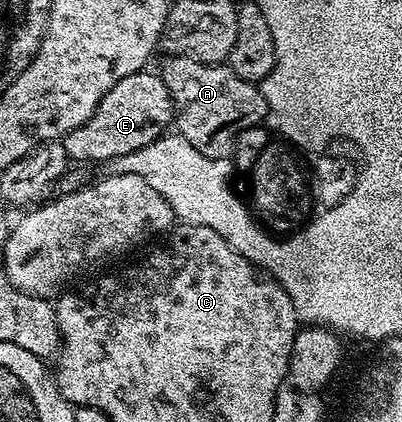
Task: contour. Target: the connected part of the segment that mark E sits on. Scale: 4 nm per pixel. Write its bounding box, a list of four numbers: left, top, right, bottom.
[61,70,174,164]

